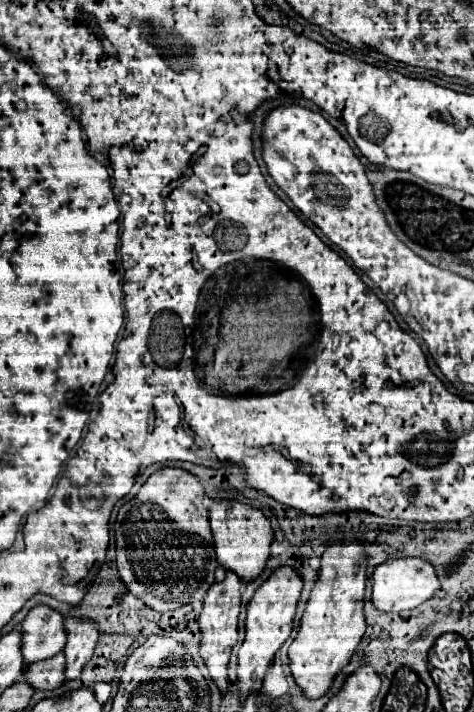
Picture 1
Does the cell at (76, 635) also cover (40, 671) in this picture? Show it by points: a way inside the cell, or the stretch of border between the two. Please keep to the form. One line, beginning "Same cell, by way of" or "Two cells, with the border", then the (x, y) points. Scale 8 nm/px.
Two cells, with the border (62, 651), (64, 652), (66, 658), (64, 683)

